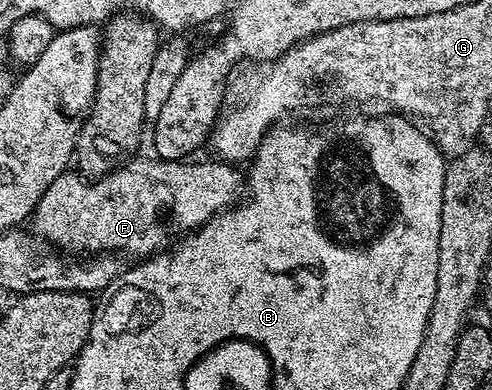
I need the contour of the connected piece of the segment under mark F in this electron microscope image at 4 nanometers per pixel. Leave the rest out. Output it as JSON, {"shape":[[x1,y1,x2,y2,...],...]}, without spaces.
{"shape":[[221,159,138,160,127,160,119,164,111,173,107,173,105,177,97,179,87,179,74,171,61,173,56,183,52,183,48,191,44,191,40,203,34,208,33,232,53,245,55,249,70,255,135,253,135,258,146,259,167,244,166,237,172,236,173,233,185,235,200,228,204,223,208,223,208,219,212,219,218,213,225,213,227,209,239,204,244,193,243,174,238,174,233,164]]}

